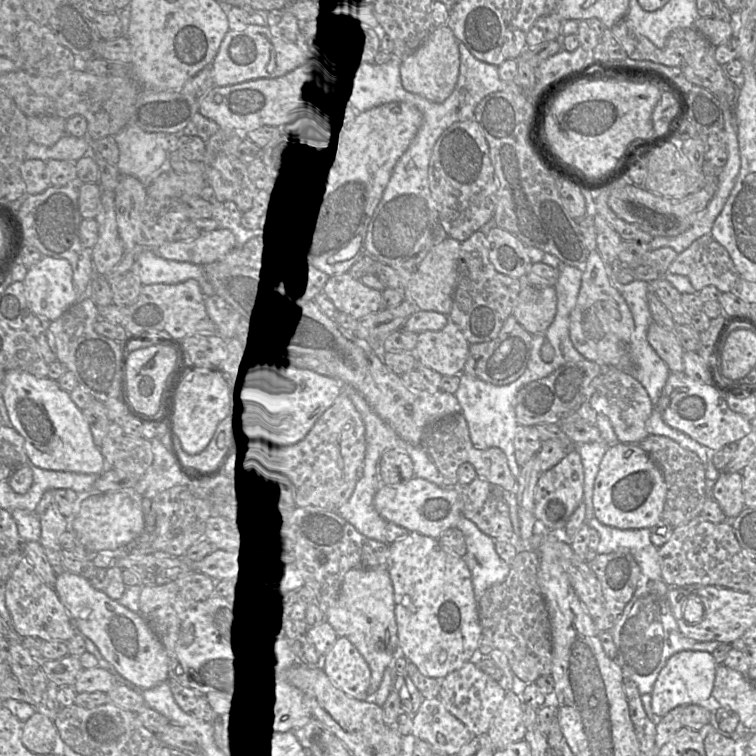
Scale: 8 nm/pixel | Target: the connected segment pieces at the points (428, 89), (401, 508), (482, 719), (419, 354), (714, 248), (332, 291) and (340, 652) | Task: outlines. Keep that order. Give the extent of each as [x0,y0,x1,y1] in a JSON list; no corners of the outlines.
[[400,26,460,102],[374,476,462,539],[438,661,506,735],[414,320,470,376],[668,233,740,292],[323,273,382,319],[321,636,371,700]]

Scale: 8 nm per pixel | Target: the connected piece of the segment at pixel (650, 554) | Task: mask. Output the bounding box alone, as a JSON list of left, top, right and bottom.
[588,518,721,695]

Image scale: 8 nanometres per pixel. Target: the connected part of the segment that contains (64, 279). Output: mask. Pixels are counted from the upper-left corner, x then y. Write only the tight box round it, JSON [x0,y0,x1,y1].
[22,256,78,319]

